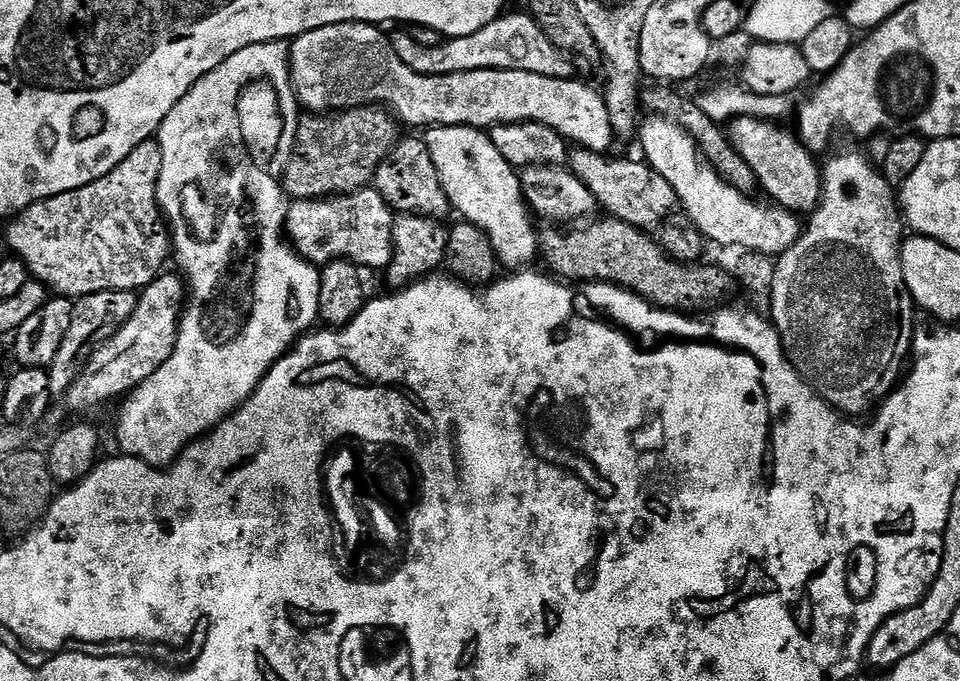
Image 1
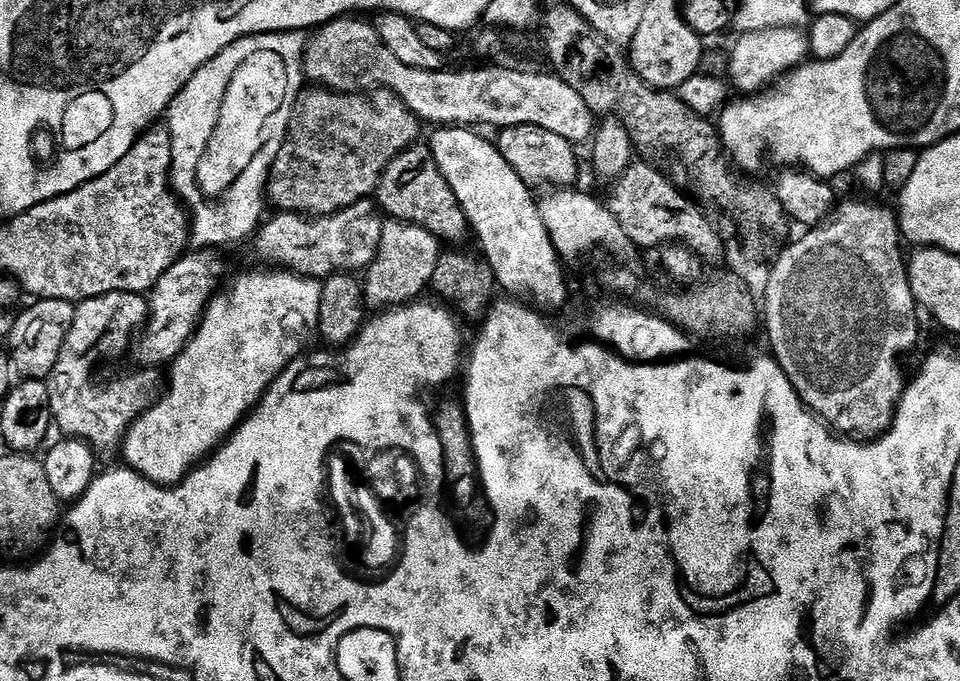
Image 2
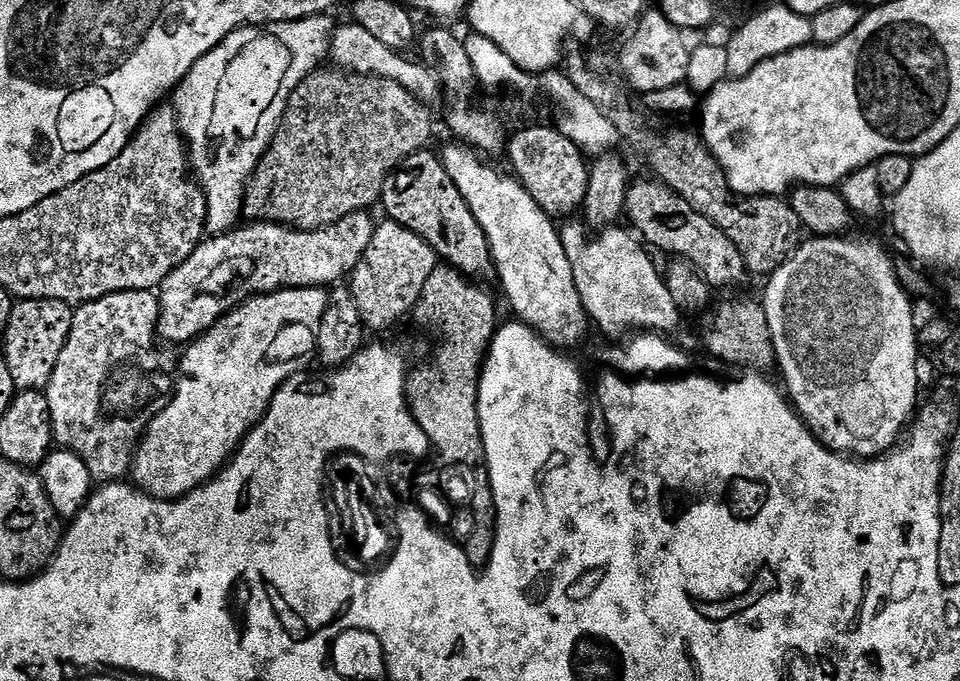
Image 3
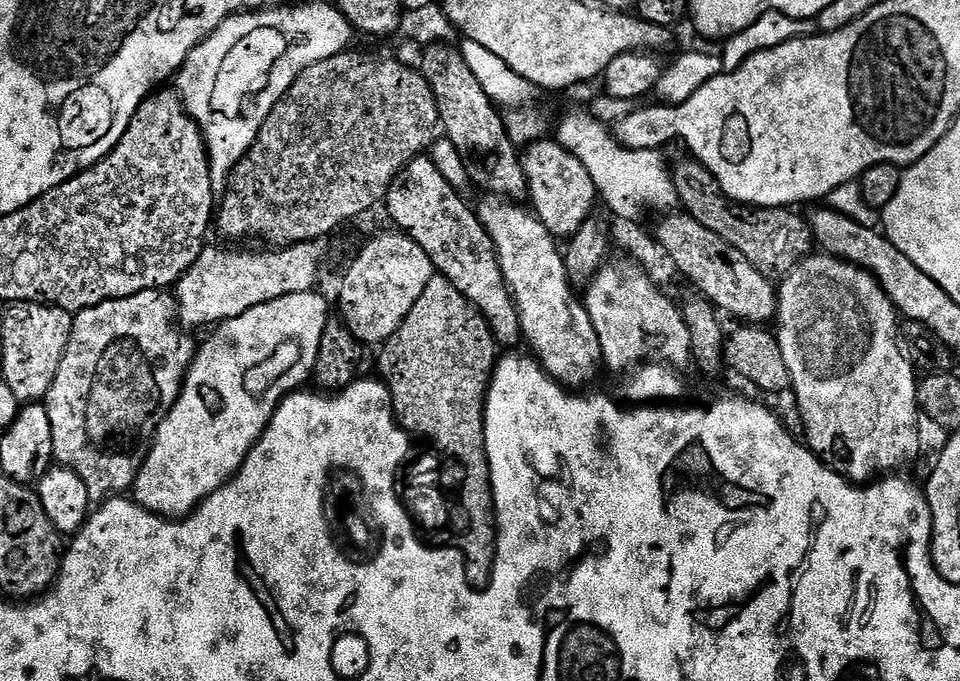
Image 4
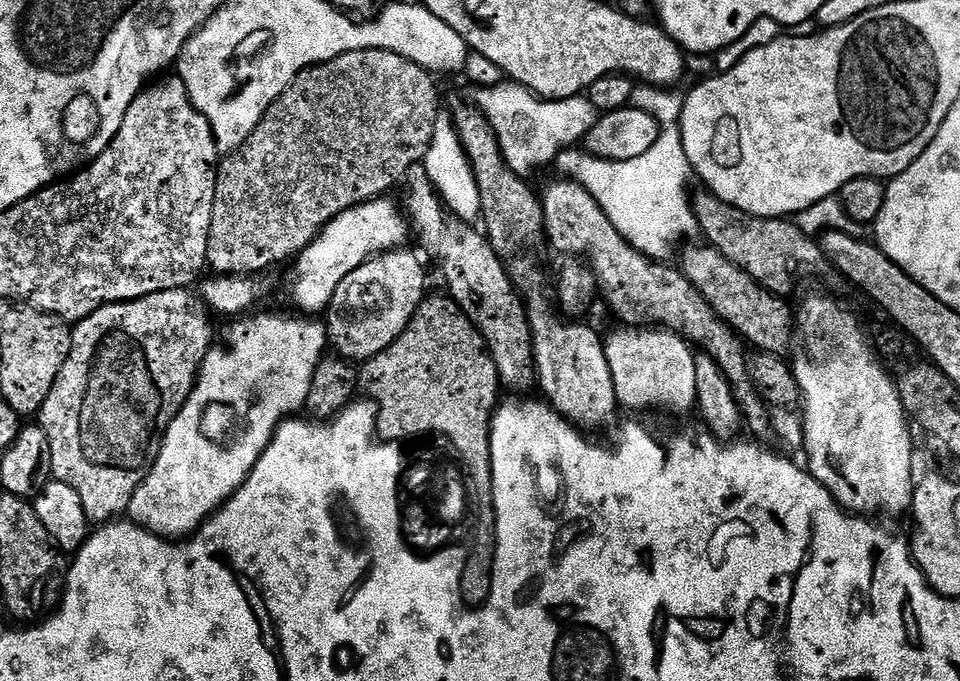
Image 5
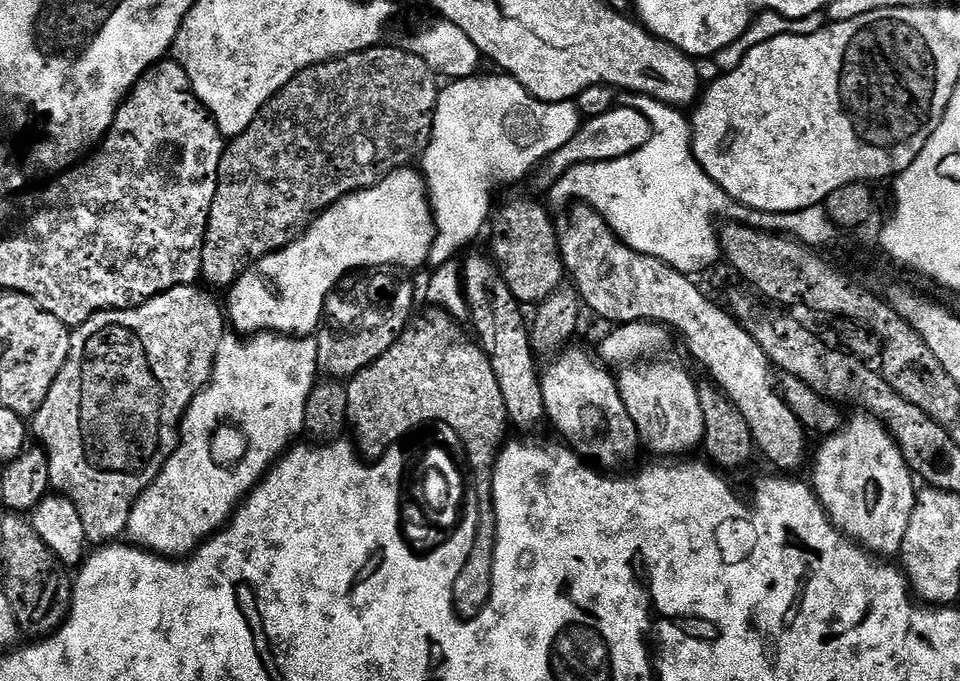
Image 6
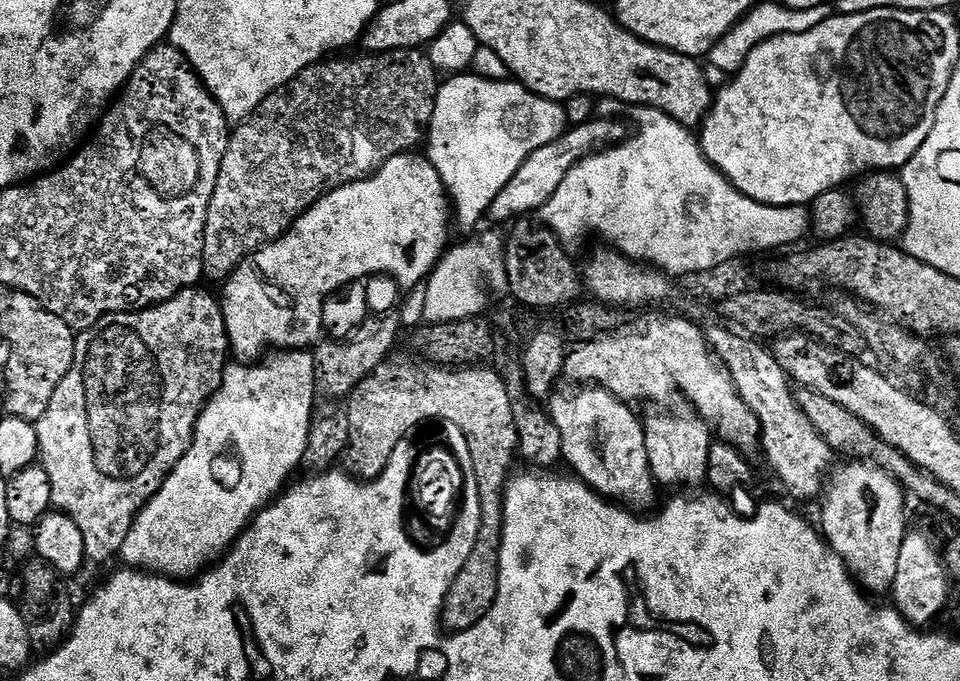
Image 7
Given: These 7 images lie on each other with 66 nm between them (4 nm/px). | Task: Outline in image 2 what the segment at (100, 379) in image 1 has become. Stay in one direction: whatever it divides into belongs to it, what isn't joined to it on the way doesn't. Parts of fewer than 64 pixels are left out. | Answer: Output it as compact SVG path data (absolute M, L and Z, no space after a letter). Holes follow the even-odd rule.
M212 250L192 251L176 260L174 266L170 266L170 270L166 270L166 274L162 274L162 278L158 278L158 282L152 287L148 300L148 318L134 344L136 360L140 363L137 365L141 369L156 370L159 369L159 364L167 365L175 361L192 341L208 303L221 287L220 275L224 272L224 264L216 257L219 255Z

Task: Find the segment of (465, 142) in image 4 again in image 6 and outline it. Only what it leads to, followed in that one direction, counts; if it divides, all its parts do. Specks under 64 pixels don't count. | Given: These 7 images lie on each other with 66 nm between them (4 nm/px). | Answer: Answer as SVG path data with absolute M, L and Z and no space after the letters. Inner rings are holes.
M508 200L499 208L500 205L490 220L494 263L506 286L510 286L510 294L521 305L539 306L559 291L566 280L557 225L554 220L552 224L547 210L536 200Z

